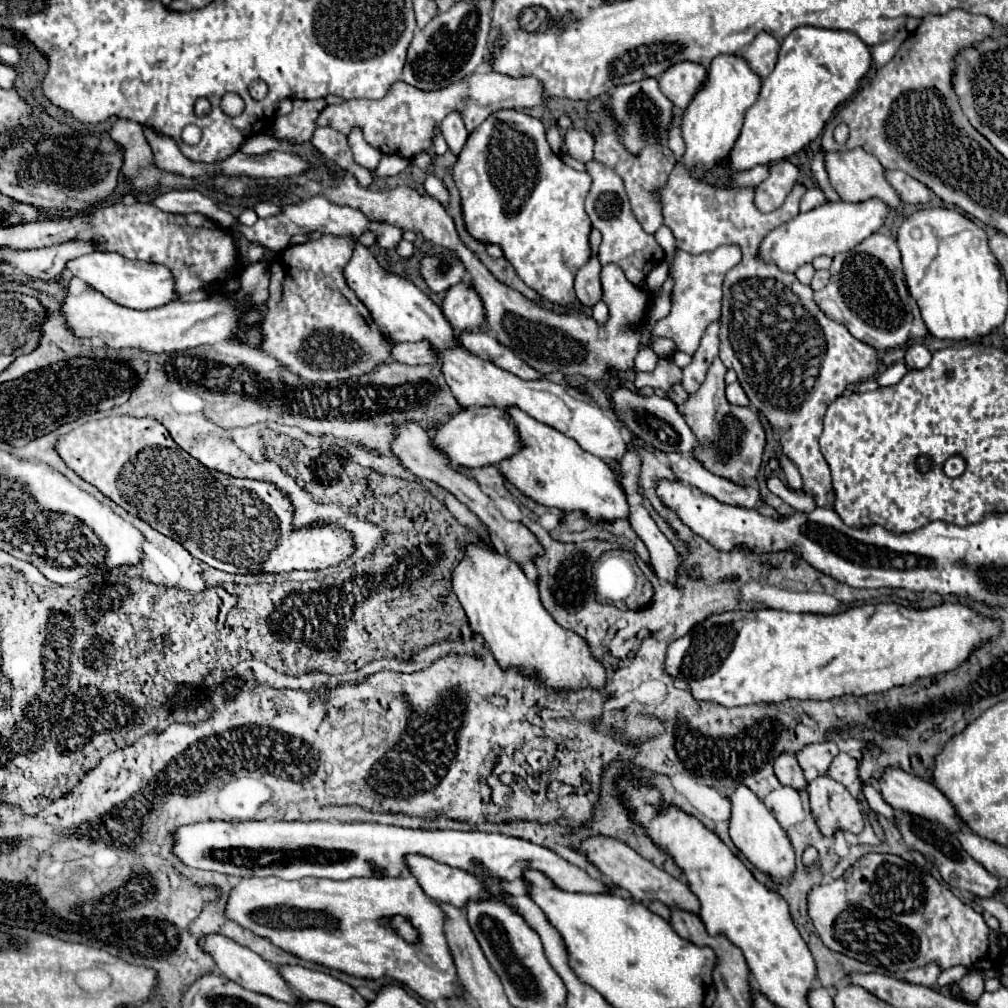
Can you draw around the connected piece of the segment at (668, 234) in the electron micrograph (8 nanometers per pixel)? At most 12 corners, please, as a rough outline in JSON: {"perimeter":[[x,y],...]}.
{"perimeter":[[662,225],[654,237],[672,261],[676,251],[676,239],[668,227]]}

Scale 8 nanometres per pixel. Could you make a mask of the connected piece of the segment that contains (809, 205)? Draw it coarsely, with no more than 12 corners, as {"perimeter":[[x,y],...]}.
{"perimeter":[[808,189],[800,201],[800,211],[822,205],[826,201],[820,189]]}

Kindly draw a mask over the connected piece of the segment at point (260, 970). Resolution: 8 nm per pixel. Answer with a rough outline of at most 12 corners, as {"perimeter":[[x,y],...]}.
{"perimeter":[[208,933],[198,939],[224,977],[298,1005],[300,997],[248,947]]}

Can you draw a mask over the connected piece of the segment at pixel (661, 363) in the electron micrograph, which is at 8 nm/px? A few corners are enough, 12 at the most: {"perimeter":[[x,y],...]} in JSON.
{"perimeter":[[658,359],[656,369],[638,373],[636,389],[668,391],[682,379],[680,367]]}

